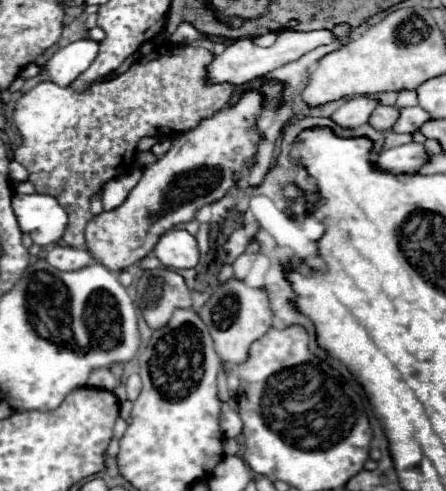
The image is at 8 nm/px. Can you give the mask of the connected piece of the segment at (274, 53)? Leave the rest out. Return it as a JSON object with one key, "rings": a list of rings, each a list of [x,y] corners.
{"rings":[[[283,31],[277,35],[275,43],[267,49],[263,47],[257,47],[251,43],[251,39],[239,39],[235,43],[231,43],[221,55],[217,55],[213,59],[213,63],[207,67],[207,79],[209,83],[233,83],[233,85],[243,85],[255,77],[261,77],[261,75],[267,75],[269,71],[277,69],[277,67],[283,67],[287,65],[289,61],[295,61],[299,59],[303,53],[319,47],[319,45],[325,45],[325,43],[331,43],[335,41],[335,37],[331,35],[331,31],[311,31],[311,33],[297,33],[297,31]]]}

